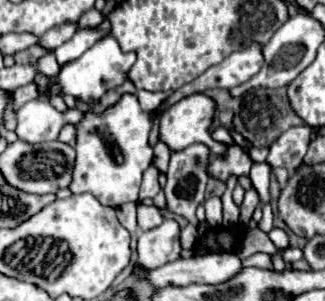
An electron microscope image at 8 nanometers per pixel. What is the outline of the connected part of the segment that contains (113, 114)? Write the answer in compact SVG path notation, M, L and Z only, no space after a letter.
M125 94L103 114L85 114L85 118L75 126L77 160L69 190L73 194L89 192L103 206L111 208L125 202L137 202L141 176L153 162L153 148L147 142L151 126L151 114L145 114L137 102L137 96L131 94Z

